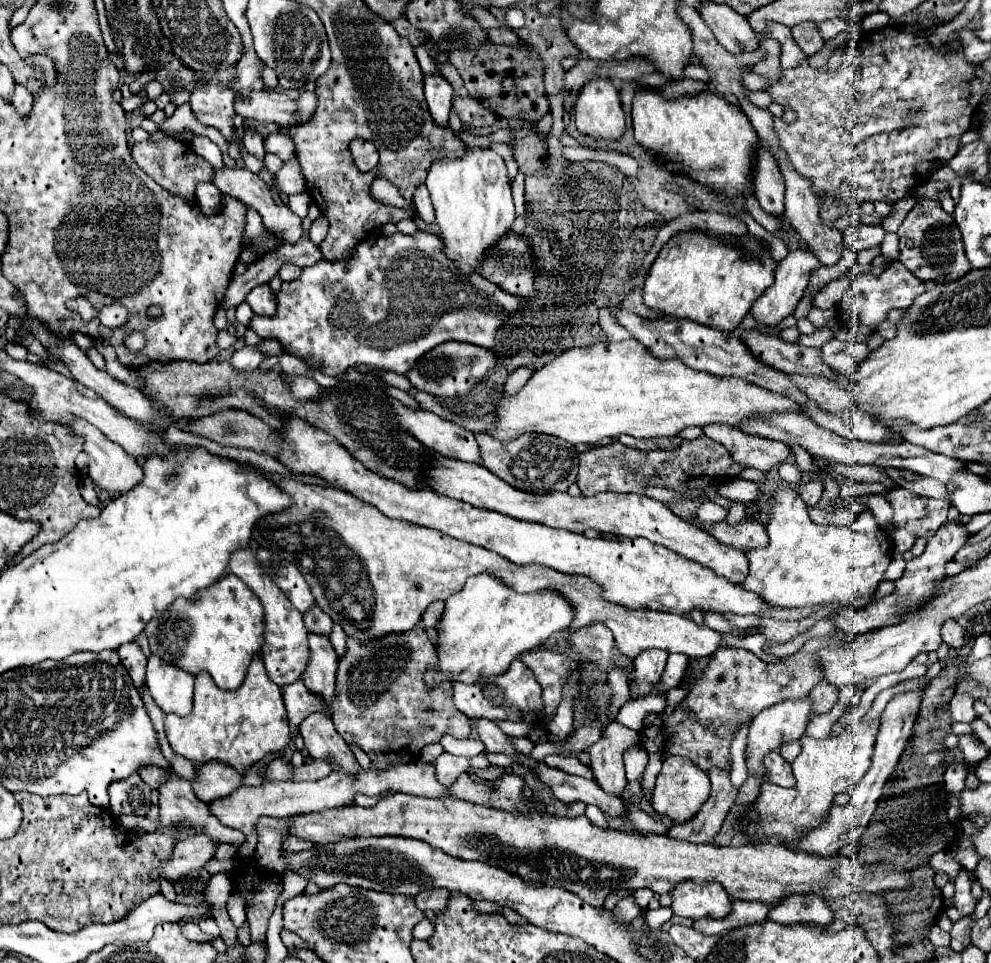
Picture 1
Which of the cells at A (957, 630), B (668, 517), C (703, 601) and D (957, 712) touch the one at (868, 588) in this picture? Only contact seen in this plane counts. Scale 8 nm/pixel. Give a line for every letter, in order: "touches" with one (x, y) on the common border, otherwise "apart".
A: apart
B: touches (748, 567)
C: touches (774, 605)
D: apart

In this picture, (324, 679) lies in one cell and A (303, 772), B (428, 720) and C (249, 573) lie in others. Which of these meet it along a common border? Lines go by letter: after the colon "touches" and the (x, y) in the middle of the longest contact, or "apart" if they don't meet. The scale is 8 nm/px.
A: apart
B: touches (335, 684)
C: touches (309, 657)

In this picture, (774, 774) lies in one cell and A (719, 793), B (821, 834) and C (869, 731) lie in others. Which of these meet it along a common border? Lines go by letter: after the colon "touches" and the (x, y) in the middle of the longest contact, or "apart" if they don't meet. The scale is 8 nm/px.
A: apart
B: apart
C: touches (784, 786)

